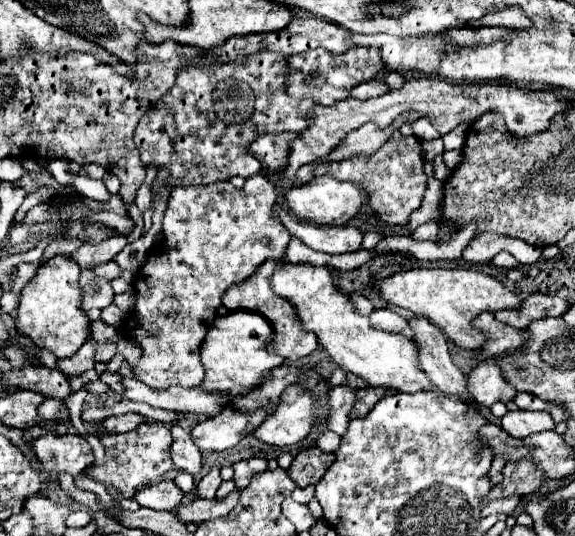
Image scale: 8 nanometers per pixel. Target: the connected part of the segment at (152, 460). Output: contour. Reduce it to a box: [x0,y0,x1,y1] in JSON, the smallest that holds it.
[89,423,173,499]

